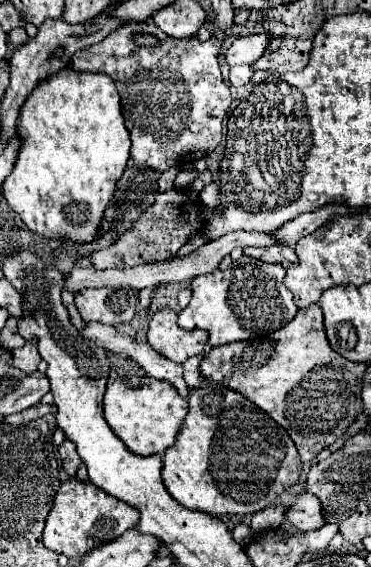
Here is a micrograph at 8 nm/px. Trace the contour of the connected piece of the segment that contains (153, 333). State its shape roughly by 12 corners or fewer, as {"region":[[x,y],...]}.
{"region":[[170,309],[156,311],[148,343],[174,363],[204,353],[206,331],[184,331]]}

